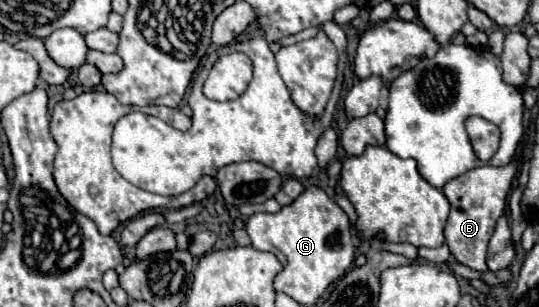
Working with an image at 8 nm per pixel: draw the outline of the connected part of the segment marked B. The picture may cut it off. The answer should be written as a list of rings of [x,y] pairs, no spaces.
[[[516,159],[504,167],[490,167],[490,165],[478,167],[478,169],[472,169],[468,173],[448,181],[442,187],[446,199],[452,205],[450,217],[444,227],[446,245],[450,247],[450,253],[454,255],[454,259],[460,261],[462,265],[468,265],[470,269],[476,269],[476,271],[488,269],[486,267],[486,247],[494,233],[494,225],[496,225],[498,217],[504,213],[506,197],[512,189],[512,181],[518,173],[518,167],[520,167],[520,159]]]

